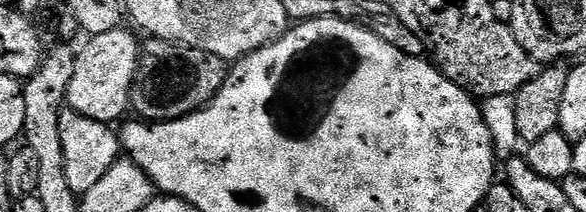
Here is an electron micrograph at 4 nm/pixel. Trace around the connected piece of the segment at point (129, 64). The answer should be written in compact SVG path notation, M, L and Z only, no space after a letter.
M121 27L97 37L89 36L88 42L79 46L74 75L68 84L66 105L71 112L105 123L116 123L124 112L129 112L132 85L136 81L136 72L140 69L142 45L139 40L136 42L135 32L127 33L126 30Z

